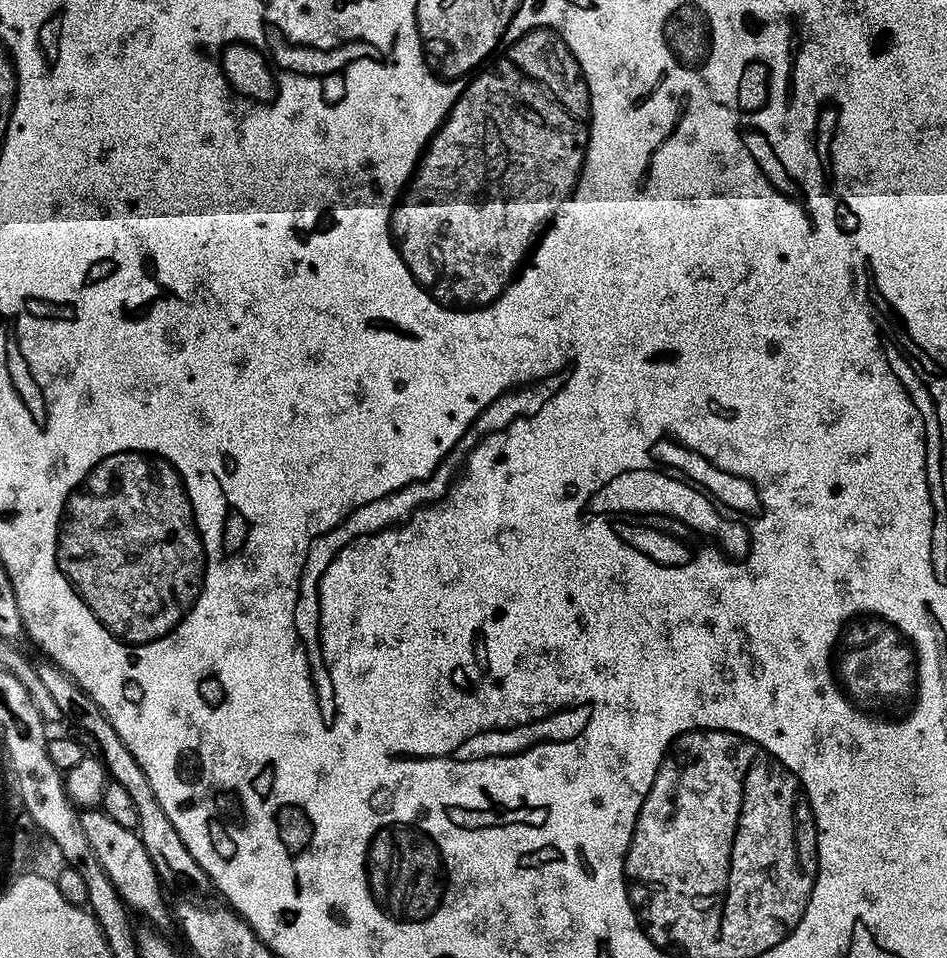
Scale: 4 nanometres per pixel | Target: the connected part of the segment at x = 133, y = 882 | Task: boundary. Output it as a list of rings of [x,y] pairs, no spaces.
[[[103,810],[81,811],[80,821],[98,862],[102,862],[102,870],[110,874],[110,882],[114,882],[114,890],[118,890],[124,903],[137,917],[145,916],[149,925],[164,926],[160,924],[170,920],[170,904],[168,908],[164,901],[166,888],[154,870],[154,862],[150,862],[150,854],[146,854],[146,846],[142,846],[140,837],[133,829],[118,826],[118,822],[114,822],[114,818],[110,818]]]

